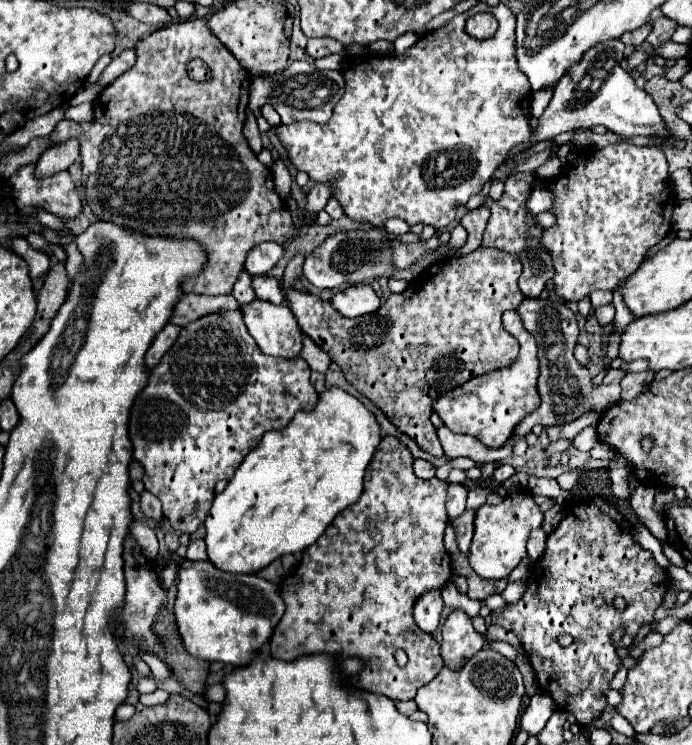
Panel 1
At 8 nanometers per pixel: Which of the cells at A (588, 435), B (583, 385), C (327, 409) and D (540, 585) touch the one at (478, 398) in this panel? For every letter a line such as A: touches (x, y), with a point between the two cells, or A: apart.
A: apart
B: touches (529, 332)
C: apart
D: apart

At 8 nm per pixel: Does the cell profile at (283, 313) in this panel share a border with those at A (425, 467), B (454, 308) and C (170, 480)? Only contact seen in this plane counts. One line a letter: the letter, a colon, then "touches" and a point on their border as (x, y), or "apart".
A: apart
B: touches (295, 316)
C: touches (258, 344)

